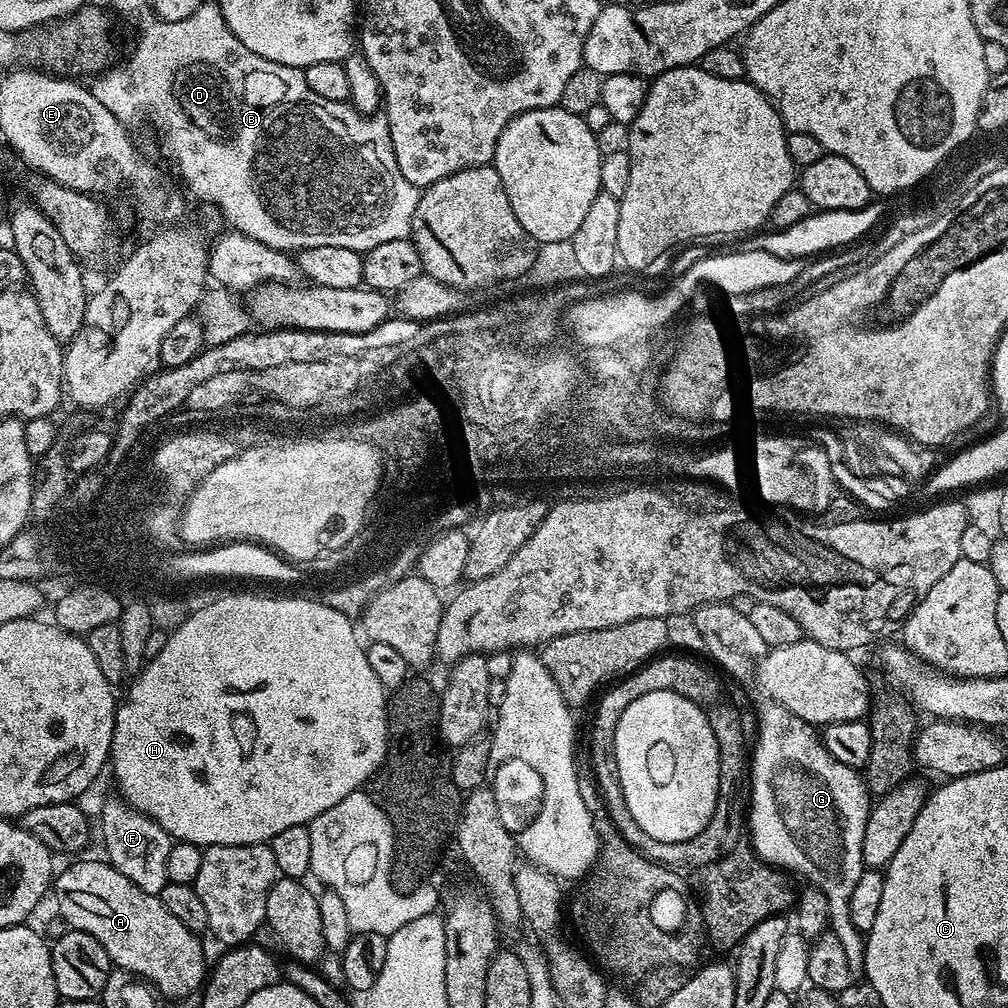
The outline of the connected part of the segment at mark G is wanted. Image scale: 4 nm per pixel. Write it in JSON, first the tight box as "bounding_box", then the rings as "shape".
{"bounding_box":[746,702,870,973],"shape":[[[764,702],[760,708],[760,725],[756,728],[756,745],[750,748],[750,810],[751,806],[752,813],[749,811],[746,816],[747,831],[752,831],[751,851],[772,867],[808,880],[804,882],[825,896],[830,930],[838,942],[842,942],[852,973],[863,973],[865,937],[850,918],[850,894],[854,894],[854,886],[858,886],[858,878],[862,878],[866,870],[862,858],[862,838],[866,834],[870,793],[863,775],[834,759],[824,749],[813,725],[790,714],[790,710],[780,704]]]}

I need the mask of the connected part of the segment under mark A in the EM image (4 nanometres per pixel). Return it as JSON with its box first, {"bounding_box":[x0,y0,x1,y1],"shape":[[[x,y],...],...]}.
{"bounding_box":[54,860,206,996],"shape":[[[80,860],[55,877],[54,896],[56,892],[60,916],[68,923],[65,925],[98,938],[115,967],[147,980],[161,996],[188,996],[196,987],[197,991],[206,980],[201,937],[186,930],[159,896],[138,890],[130,878],[100,860]]]}

